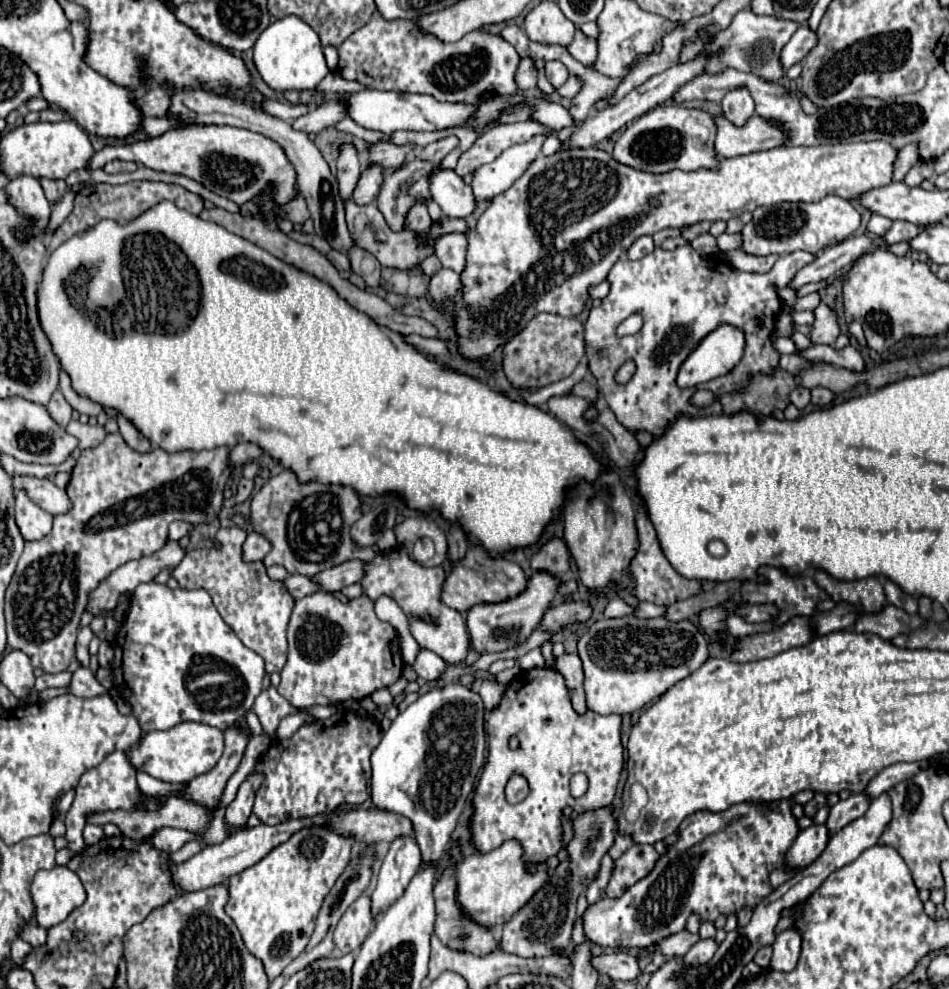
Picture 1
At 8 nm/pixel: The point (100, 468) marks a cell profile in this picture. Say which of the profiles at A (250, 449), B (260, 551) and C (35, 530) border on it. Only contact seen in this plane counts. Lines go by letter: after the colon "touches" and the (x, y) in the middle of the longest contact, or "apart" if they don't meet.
A: touches (227, 459)
B: apart
C: touches (43, 536)

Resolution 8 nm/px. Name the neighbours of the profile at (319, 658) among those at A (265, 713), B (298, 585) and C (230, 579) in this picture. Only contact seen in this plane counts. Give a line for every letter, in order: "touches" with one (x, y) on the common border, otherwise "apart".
A: touches (287, 700)
B: touches (307, 594)
C: touches (286, 636)

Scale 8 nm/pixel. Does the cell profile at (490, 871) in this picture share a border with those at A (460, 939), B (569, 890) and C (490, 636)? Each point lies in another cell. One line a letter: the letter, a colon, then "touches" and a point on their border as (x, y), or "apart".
A: touches (462, 909)
B: touches (523, 906)
C: apart

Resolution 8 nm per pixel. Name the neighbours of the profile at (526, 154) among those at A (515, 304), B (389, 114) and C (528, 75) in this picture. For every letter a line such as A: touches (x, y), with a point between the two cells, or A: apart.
A: touches (517, 178)
B: apart
C: apart

